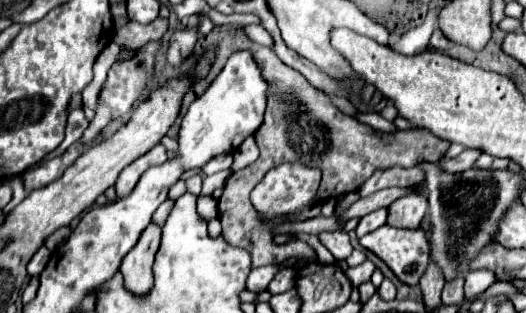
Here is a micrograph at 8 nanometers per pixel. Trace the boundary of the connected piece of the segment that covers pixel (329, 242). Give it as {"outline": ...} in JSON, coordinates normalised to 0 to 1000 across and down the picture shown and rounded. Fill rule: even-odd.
{"outline":[[[612,741],[605,760],[635,812],[639,831],[658,831],[669,812],[665,754],[658,741]]]}

